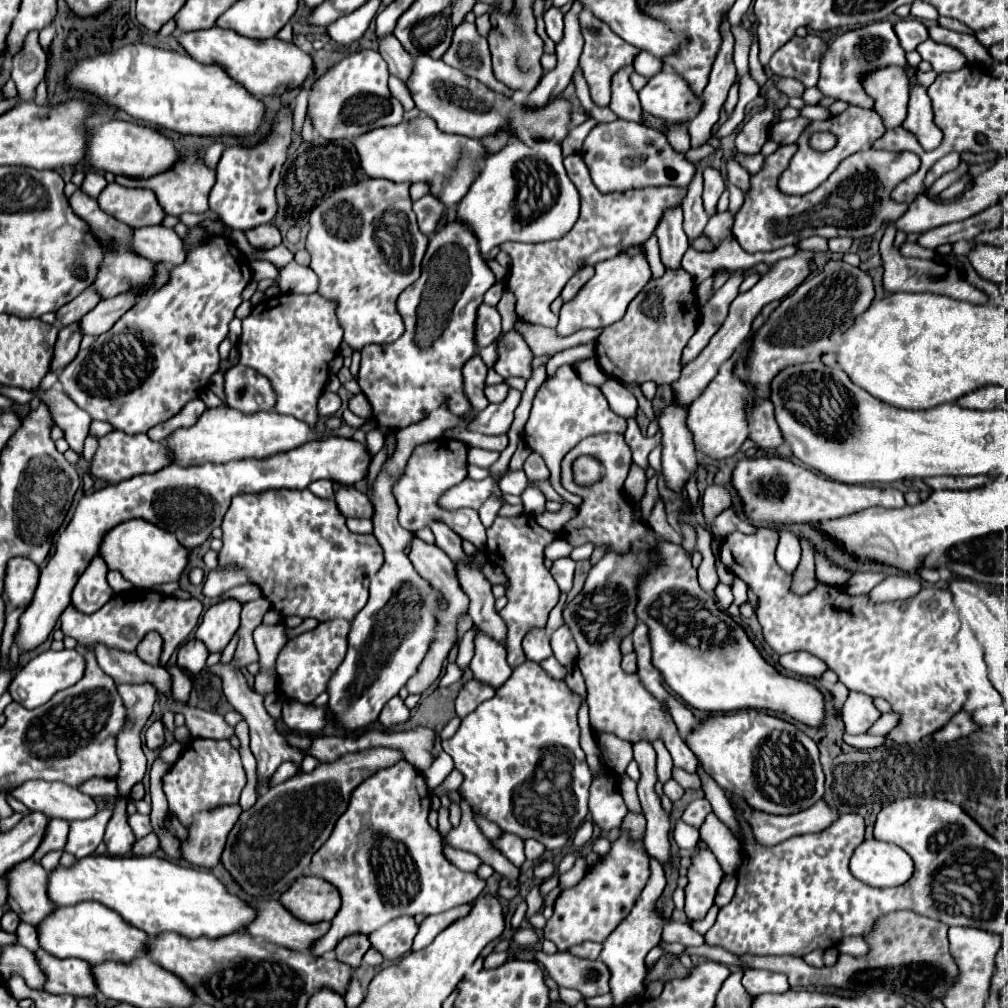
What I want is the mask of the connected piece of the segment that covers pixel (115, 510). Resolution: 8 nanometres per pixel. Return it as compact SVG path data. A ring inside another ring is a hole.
M324 437L320 441L312 441L302 445L300 449L292 449L288 453L278 453L276 457L268 457L264 461L230 461L224 465L168 465L156 473L136 475L118 485L102 487L90 495L84 495L74 511L72 521L60 533L56 541L56 551L50 557L48 565L40 573L40 583L36 587L34 599L28 609L20 617L20 627L16 633L22 651L36 649L40 643L48 639L52 629L56 627L58 617L70 605L70 593L84 573L92 557L100 549L100 537L112 529L112 525L120 525L130 519L146 519L160 529L170 531L176 539L186 547L194 549L202 545L212 529L222 525L224 513L230 507L230 499L240 493L260 493L266 489L304 489L318 479L330 479L342 485L354 485L368 477L368 467L372 463L372 455L366 443L344 439L344 437Z

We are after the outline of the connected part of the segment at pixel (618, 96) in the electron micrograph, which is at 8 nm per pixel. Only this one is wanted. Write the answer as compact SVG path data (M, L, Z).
M632 67L620 69L616 77L612 77L612 99L610 109L620 117L628 121L640 121L640 101L636 91L630 85L630 75L634 73Z

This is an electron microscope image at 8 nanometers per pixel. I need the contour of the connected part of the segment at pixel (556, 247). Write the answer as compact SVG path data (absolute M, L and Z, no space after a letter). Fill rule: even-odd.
M570 155L564 159L568 177L580 193L580 217L574 227L558 241L546 243L504 243L500 251L508 253L512 259L510 275L506 287L516 295L516 313L522 321L532 325L556 327L558 317L550 311L550 303L560 297L560 291L572 275L576 275L584 265L596 265L598 261L612 259L632 245L644 245L656 231L664 209L674 209L684 201L684 189L680 187L642 187L624 193L600 193L588 173L580 155Z

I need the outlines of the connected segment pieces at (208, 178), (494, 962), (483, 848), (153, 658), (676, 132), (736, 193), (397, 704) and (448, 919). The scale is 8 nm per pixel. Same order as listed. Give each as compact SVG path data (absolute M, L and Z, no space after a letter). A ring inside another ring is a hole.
M182 157L174 169L160 173L156 177L150 179L130 179L130 177L116 177L116 183L124 185L124 187L142 187L142 189L152 189L158 197L158 203L162 205L162 209L168 215L182 215L182 213L206 213L208 207L208 195L210 189L214 187L216 181L216 173L210 171L204 161L194 161L188 163L188 157Z
M492 951L492 953L484 959L484 967L486 967L486 969L500 967L504 961L508 961L508 953L506 953L506 951Z
M461 798L461 820L460 825L456 829L450 831L450 843L452 843L452 835L454 835L454 847L470 851L474 855L478 855L486 865L490 865L496 873L504 875L506 879L512 881L512 887L516 887L518 883L518 867L512 865L496 847L490 839L486 839L480 833L480 827L476 825L474 817L469 805Z
M148 633L142 643L138 645L140 649L136 651L138 657L150 665L156 665L158 663L158 657L160 657L160 651L162 651L162 639L158 633Z
M672 125L670 131L666 131L670 145L676 151L688 151L690 149L690 137L688 137L688 127L686 125Z
M728 185L728 191L730 191L730 207L728 207L728 211L730 211L732 215L736 215L738 209L742 207L742 203L744 203L744 195L742 195L742 191L740 191L738 187L734 187L734 185Z
M396 695L396 697L392 697L392 699L384 705L384 709L382 709L382 713L380 713L380 723L382 723L386 729L390 729L390 727L394 727L394 725L398 725L398 723L404 723L408 717L410 717L410 709L406 707L404 699L400 699L400 697Z
M460 905L460 907L450 909L450 911L446 911L446 913L426 917L426 919L420 923L420 931L418 931L416 939L414 939L412 951L418 951L418 949L428 947L438 933L442 933L450 923L454 923L456 919L460 919L460 917L464 917L464 915L468 915L468 913L470 913L470 905Z

